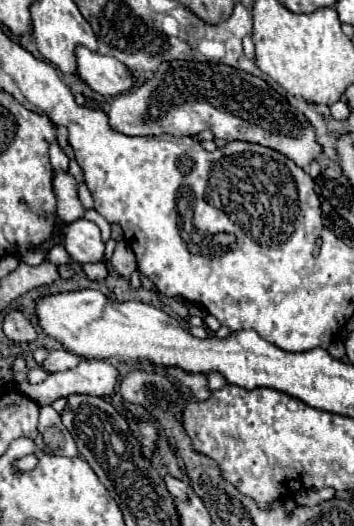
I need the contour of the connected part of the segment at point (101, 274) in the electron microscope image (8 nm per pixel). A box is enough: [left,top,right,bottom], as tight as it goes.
[79,264,107,282]

